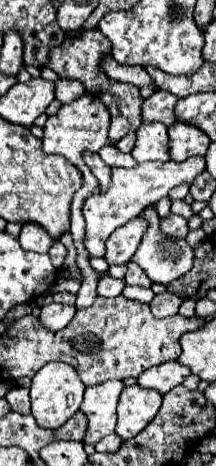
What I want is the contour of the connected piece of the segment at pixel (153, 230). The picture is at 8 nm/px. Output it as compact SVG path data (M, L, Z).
M156 204L154 206L148 206L140 216L148 222L148 230L144 232L144 236L140 240L140 246L138 246L136 254L132 256L132 262L136 262L148 274L148 278L152 282L158 282L158 284L164 284L164 286L170 284L170 282L174 282L182 274L190 272L192 270L194 252L192 252L192 248L188 246L186 240L170 238L170 236L166 236L166 234L160 232L160 216L156 212Z

